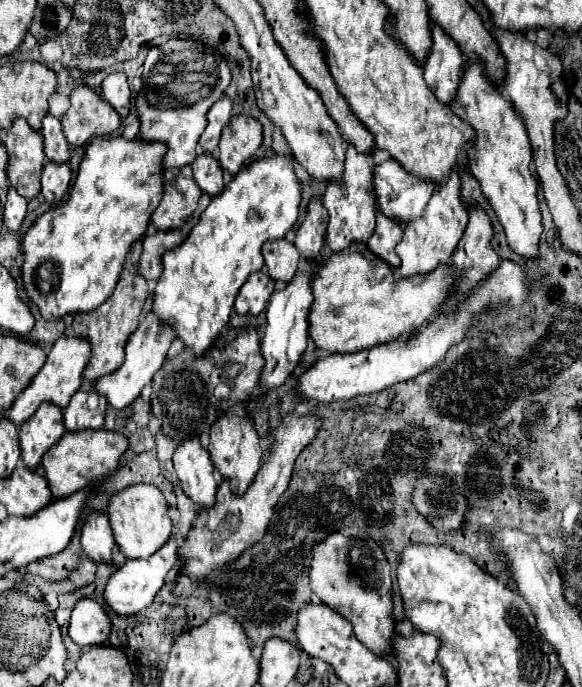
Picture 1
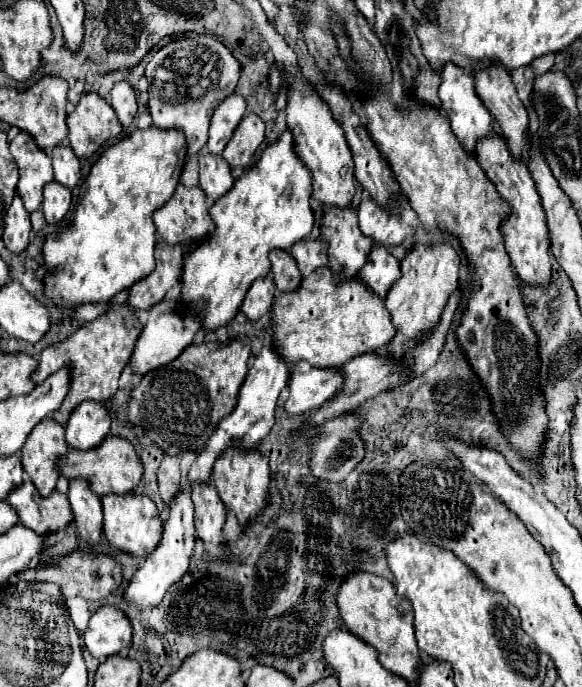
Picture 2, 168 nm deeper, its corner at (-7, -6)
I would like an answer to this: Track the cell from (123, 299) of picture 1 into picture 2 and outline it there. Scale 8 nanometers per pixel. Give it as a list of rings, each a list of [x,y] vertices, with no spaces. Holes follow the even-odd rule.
[[[124,303],[124,305],[110,305],[110,309],[100,315],[98,319],[84,323],[76,333],[72,333],[66,341],[54,347],[46,347],[40,353],[38,367],[32,373],[32,381],[38,385],[52,373],[56,373],[62,367],[70,369],[70,389],[64,397],[62,407],[52,415],[52,419],[60,425],[66,425],[70,413],[74,407],[78,407],[82,401],[108,401],[116,391],[118,391],[118,377],[124,369],[124,365],[130,361],[130,355],[134,351],[134,343],[140,335],[136,321],[134,321],[134,311]]]

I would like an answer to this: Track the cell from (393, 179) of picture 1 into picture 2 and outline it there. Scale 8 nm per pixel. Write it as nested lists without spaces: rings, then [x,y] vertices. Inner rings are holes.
[[[402,195],[394,201],[396,207],[402,207],[402,215],[396,209],[384,211],[382,207],[376,207],[376,203],[372,203],[370,199],[364,199],[358,205],[360,231],[376,245],[400,245],[402,239],[410,239],[414,233],[414,225],[418,223],[416,213],[412,211],[412,207],[408,207],[408,201],[404,201]]]

